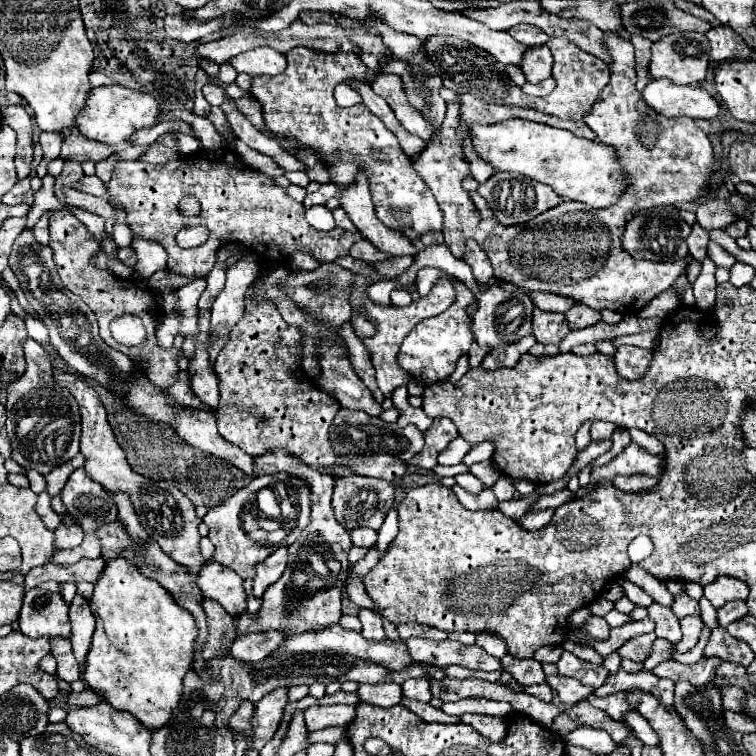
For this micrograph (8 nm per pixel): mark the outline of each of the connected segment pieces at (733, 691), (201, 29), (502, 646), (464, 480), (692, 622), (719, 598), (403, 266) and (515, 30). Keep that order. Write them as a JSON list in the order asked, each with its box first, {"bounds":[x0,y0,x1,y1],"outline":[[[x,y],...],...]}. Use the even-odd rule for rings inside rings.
[{"bounds":[721,686,747,712],"outline":[[[736,686],[721,688],[722,707],[724,710],[740,712],[746,703],[747,692]]]},{"bounds":[164,15,224,43],"outline":[[[166,15],[164,19],[164,29],[168,31],[168,35],[176,41],[182,43],[194,43],[200,37],[206,37],[208,33],[218,31],[220,27],[224,27],[222,19],[210,21],[210,23],[200,23],[200,21],[184,21],[180,15]]]},{"bounds":[476,633,508,659],"outline":[[[478,633],[476,643],[478,643],[478,647],[484,647],[486,653],[490,653],[490,655],[494,655],[498,659],[502,659],[508,653],[506,641],[500,635],[494,635],[494,633],[486,633],[486,635]]]},{"bounds":[456,473,484,495],"outline":[[[472,473],[456,475],[456,481],[458,481],[460,487],[464,487],[468,493],[474,493],[474,495],[478,495],[478,493],[484,489],[484,485],[482,485],[482,483],[472,475]]]},{"bounds":[680,617,702,635],"outline":[[[684,617],[684,619],[680,619],[680,625],[682,625],[684,635],[698,635],[702,621],[698,617]]]},{"bounds":[704,575,750,609],"outline":[[[722,575],[716,581],[712,581],[710,585],[704,587],[704,597],[714,605],[716,609],[726,605],[732,599],[746,599],[750,593],[748,585],[742,579],[730,577],[730,575]]]},{"bounds":[376,257,412,277],"outline":[[[398,257],[398,259],[388,259],[384,263],[376,263],[376,269],[380,275],[384,277],[396,277],[396,275],[402,275],[410,265],[412,265],[412,257]]]},{"bounds":[508,25,548,47],"outline":[[[516,25],[516,27],[510,27],[508,33],[510,33],[516,41],[526,43],[526,45],[530,45],[530,47],[534,47],[534,45],[544,45],[544,43],[548,41],[548,35],[546,35],[542,29],[534,27],[534,25]]]}]

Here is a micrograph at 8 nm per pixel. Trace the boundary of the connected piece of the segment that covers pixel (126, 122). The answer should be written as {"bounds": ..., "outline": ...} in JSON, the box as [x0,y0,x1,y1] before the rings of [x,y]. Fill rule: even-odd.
{"bounds":[78,85,160,151],"outline":[[[104,85],[104,87],[94,87],[86,99],[86,107],[82,109],[82,115],[78,115],[78,131],[88,137],[88,139],[94,139],[94,141],[102,141],[102,143],[108,143],[112,145],[116,151],[122,151],[128,147],[128,139],[134,131],[142,129],[142,127],[152,127],[154,123],[158,123],[156,115],[158,115],[160,107],[156,103],[156,99],[152,95],[146,95],[146,93],[140,93],[140,91],[134,91],[134,89],[126,89],[126,87],[120,87],[120,85]]]}

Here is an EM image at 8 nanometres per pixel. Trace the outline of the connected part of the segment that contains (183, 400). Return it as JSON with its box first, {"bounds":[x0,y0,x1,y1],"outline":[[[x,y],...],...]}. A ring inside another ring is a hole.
{"bounds":[170,371,204,407],"outline":[[[178,371],[178,375],[176,375],[176,381],[174,381],[174,387],[170,389],[172,391],[172,399],[176,401],[176,403],[180,403],[180,405],[188,405],[188,407],[204,407],[194,395],[192,395],[192,391],[190,391],[190,387],[188,387],[188,373],[186,371]]]}

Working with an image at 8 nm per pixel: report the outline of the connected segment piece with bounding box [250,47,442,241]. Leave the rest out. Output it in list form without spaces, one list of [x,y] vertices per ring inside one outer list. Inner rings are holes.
[[[294,47],[286,53],[286,59],[288,67],[284,73],[276,77],[258,75],[252,79],[250,93],[262,105],[266,127],[274,133],[296,139],[302,147],[312,147],[322,161],[330,165],[332,181],[340,189],[350,185],[356,173],[364,169],[370,179],[376,215],[386,227],[400,231],[410,241],[420,239],[428,231],[440,231],[442,211],[426,183],[412,169],[412,161],[404,155],[394,133],[386,131],[386,125],[366,111],[364,103],[354,107],[336,105],[336,85],[350,79],[372,85],[376,71],[370,71],[352,51],[332,55],[316,53],[308,47]]]

